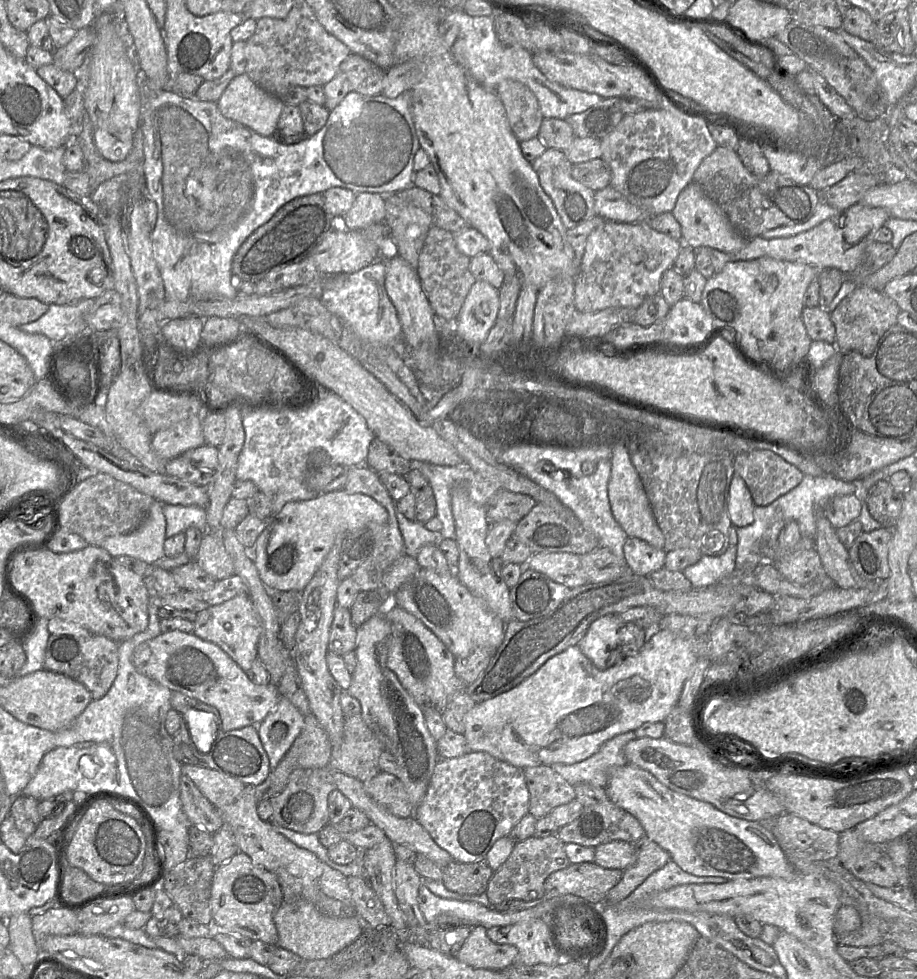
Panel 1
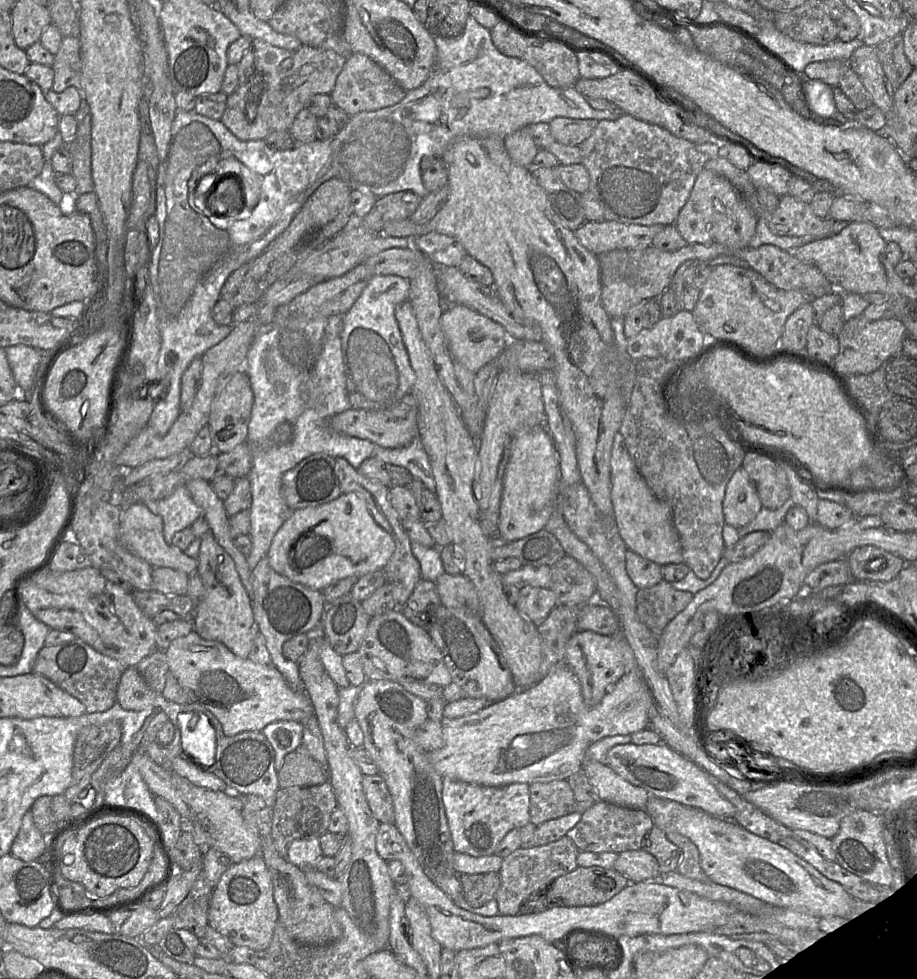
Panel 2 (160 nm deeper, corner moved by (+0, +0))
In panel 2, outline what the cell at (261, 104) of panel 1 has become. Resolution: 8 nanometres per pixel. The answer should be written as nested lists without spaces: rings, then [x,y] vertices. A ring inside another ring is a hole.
[[[226,108],[221,122],[242,141],[264,140],[271,132],[271,129],[261,118],[249,121],[244,111],[235,108]]]

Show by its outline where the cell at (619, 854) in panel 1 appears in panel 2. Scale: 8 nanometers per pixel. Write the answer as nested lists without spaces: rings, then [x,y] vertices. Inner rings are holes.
[[[642,849],[619,853],[613,869],[627,877],[631,883],[655,881],[659,876],[657,859]]]

